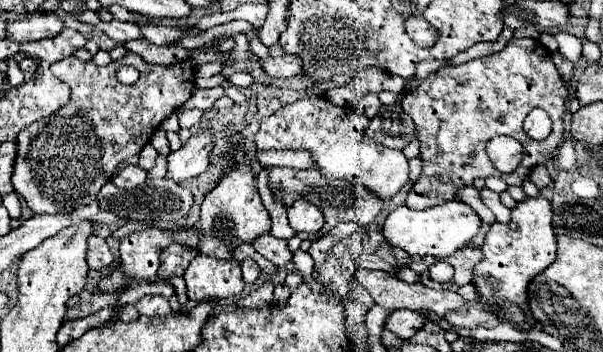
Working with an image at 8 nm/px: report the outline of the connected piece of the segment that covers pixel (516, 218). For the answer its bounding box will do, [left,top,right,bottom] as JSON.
[473,197,557,315]

